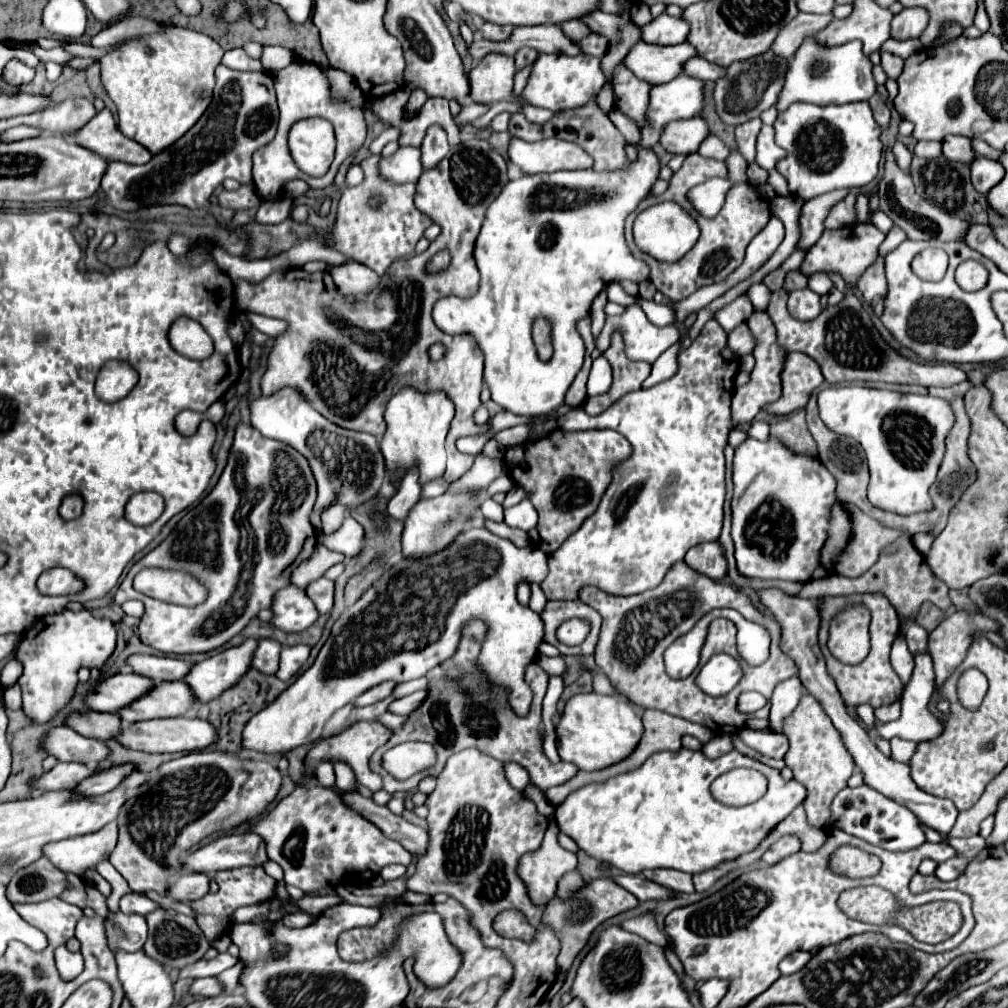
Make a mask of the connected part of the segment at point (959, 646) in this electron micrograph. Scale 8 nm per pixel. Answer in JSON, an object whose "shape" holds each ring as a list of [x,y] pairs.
{"shape":[[[956,610],[952,616],[948,616],[946,620],[940,622],[940,626],[930,632],[930,656],[934,660],[934,672],[936,672],[936,686],[942,688],[944,680],[950,678],[950,674],[962,664],[962,660],[966,658],[966,652],[970,648],[970,644],[976,640],[976,636],[984,634],[984,632],[998,632],[1000,624],[994,622],[994,618],[984,616],[982,612],[970,612],[970,610]]]}

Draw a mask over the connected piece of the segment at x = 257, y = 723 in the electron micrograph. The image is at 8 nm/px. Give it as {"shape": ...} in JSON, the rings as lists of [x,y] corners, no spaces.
{"shape":[[[484,528],[462,532],[452,546],[434,556],[422,560],[400,560],[400,564],[394,568],[384,570],[378,582],[374,582],[372,588],[352,608],[346,608],[346,612],[334,622],[330,638],[322,646],[316,662],[304,674],[300,674],[296,682],[288,686],[278,700],[274,700],[274,704],[268,704],[262,712],[252,716],[242,734],[242,748],[258,750],[260,754],[286,754],[292,748],[316,742],[322,736],[322,728],[328,718],[342,706],[354,702],[356,696],[368,688],[384,680],[406,682],[422,678],[428,670],[452,658],[460,642],[462,624],[474,616],[488,624],[488,634],[476,660],[478,672],[490,686],[506,690],[508,704],[518,716],[528,716],[532,692],[524,682],[524,672],[526,666],[536,660],[538,646],[544,642],[544,632],[542,618],[516,600],[516,588],[520,582],[540,584],[546,574],[546,554],[540,548],[518,548],[506,538],[498,538]]]}

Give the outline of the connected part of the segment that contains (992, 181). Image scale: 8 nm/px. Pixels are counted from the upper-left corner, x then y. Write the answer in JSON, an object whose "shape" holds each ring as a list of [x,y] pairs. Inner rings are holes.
{"shape":[[[978,156],[972,164],[972,184],[978,192],[988,194],[990,188],[994,188],[1004,178],[1004,172],[1006,170],[1002,168],[1000,162]]]}

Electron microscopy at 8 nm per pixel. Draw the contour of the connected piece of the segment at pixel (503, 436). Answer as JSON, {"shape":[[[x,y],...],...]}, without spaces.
{"shape":[[[518,425],[506,430],[500,431],[496,436],[495,440],[498,441],[503,446],[511,446],[517,444],[525,443],[531,430],[530,425]]]}

